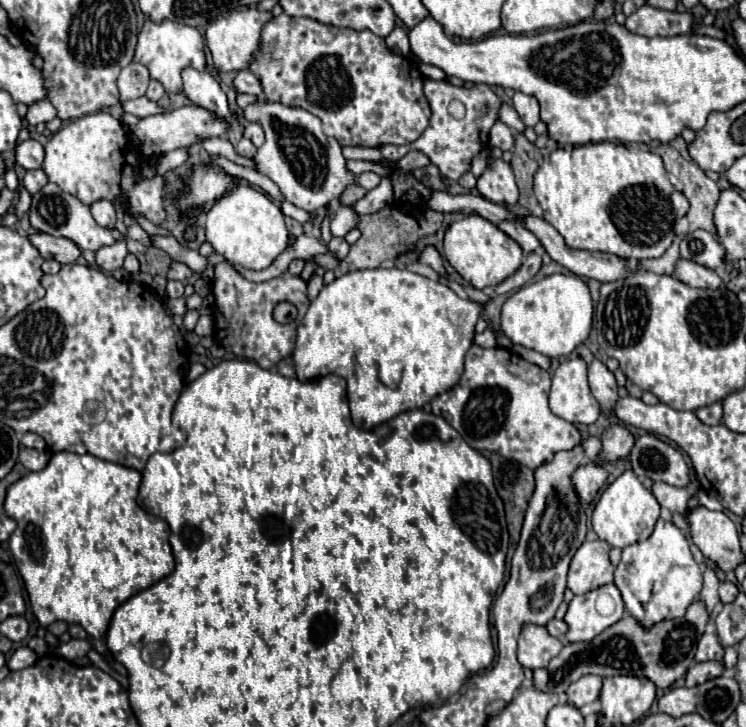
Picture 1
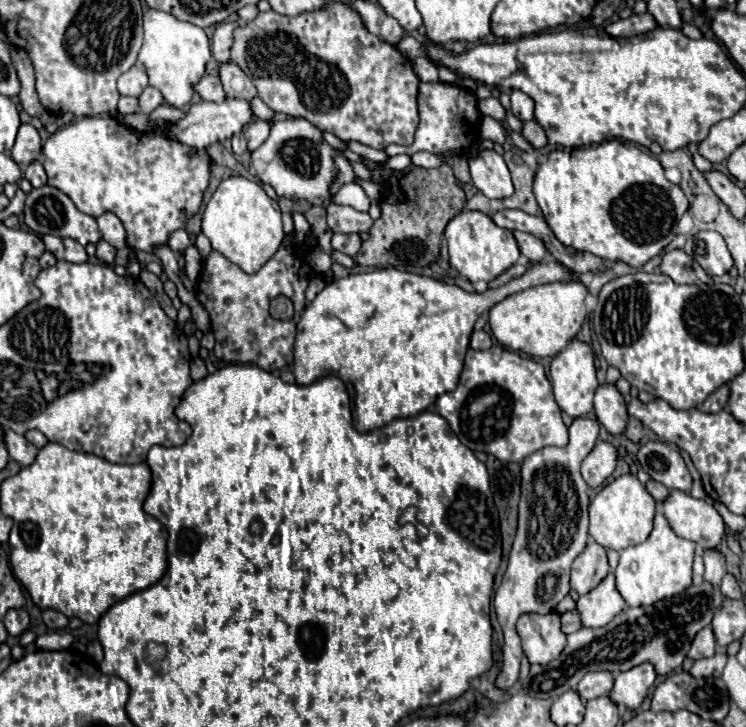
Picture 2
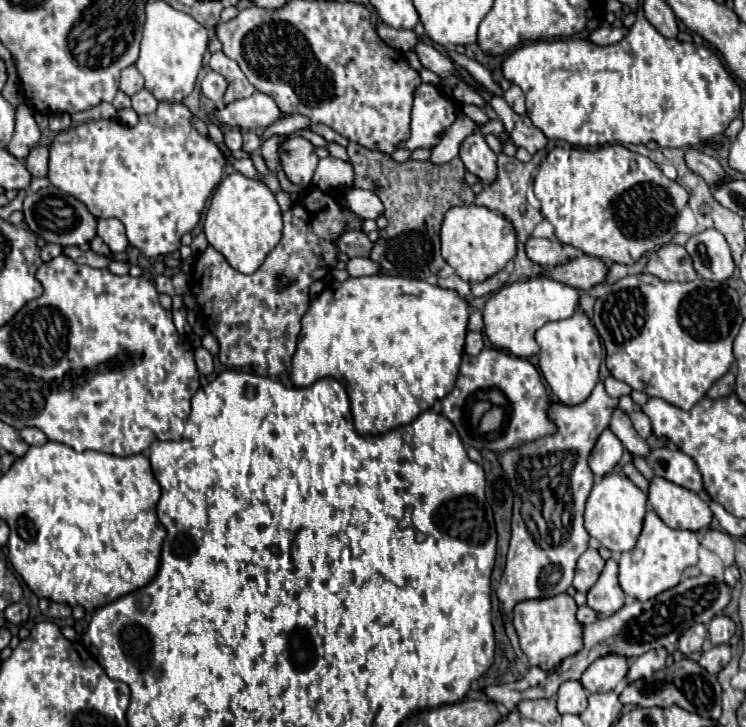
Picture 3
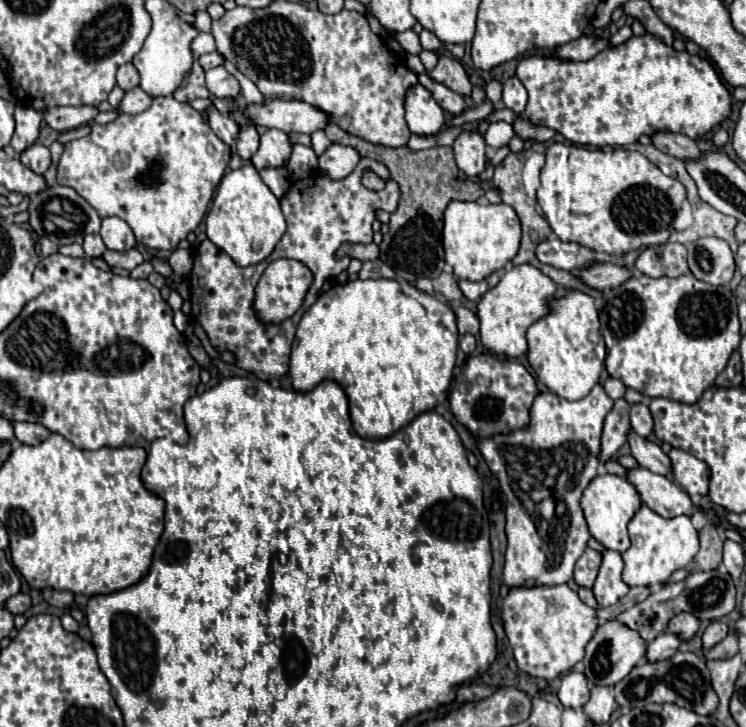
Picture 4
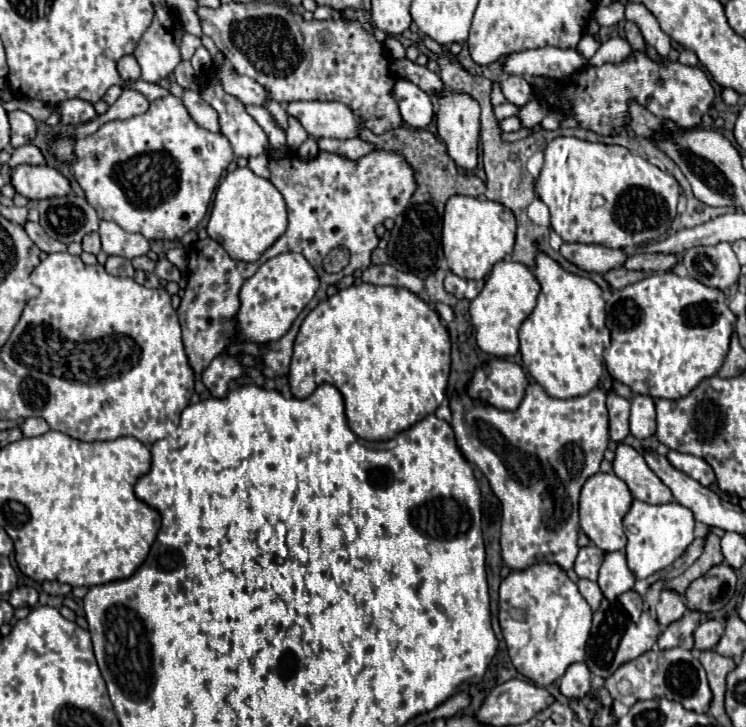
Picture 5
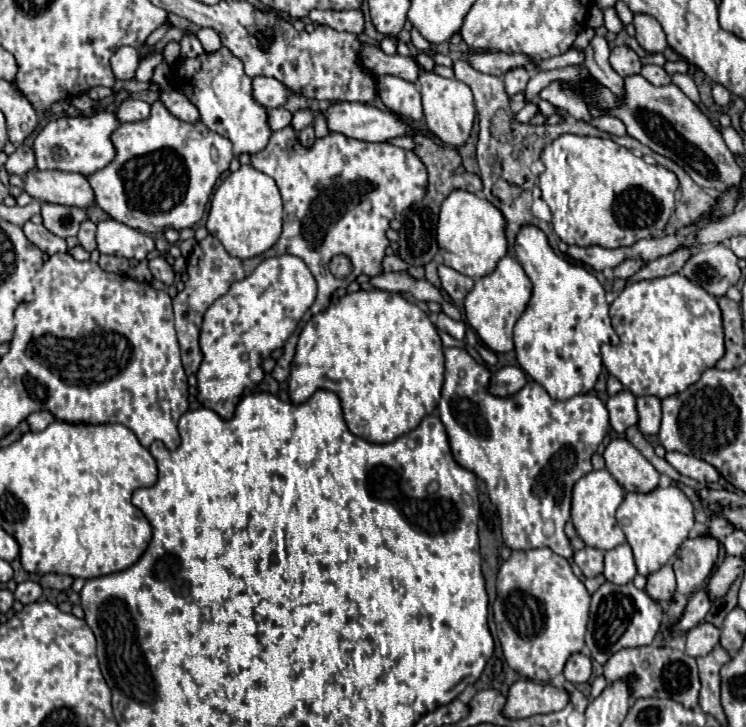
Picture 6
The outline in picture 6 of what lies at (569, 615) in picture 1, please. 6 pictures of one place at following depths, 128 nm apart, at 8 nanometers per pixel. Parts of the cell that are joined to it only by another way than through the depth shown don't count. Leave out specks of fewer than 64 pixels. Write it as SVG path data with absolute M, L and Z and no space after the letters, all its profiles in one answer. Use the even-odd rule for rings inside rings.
M620 544L606 552L604 576L612 584L628 584L636 576L634 556L632 556L632 548L628 548L628 544Z

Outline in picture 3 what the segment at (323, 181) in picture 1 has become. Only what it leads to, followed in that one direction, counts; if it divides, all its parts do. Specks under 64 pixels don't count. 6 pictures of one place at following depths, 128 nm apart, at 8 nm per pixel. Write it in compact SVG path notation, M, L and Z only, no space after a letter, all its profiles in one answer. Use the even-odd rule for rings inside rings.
M290 138L280 146L280 160L282 168L288 176L288 180L296 186L308 188L312 182L312 176L318 166L318 156L314 152L314 146L302 138Z

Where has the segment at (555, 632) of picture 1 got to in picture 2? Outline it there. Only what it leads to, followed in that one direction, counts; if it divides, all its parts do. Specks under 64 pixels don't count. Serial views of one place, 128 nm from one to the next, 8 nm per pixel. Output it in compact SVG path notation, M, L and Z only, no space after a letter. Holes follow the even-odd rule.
M576 608L562 614L562 630L564 630L566 634L576 632L576 630L580 630L580 628L582 628L582 620L580 620L580 614L578 614Z

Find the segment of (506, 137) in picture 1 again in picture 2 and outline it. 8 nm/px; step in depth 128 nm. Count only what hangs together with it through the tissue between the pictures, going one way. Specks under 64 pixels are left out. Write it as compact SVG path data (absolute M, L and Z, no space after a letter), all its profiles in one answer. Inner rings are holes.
M482 116L480 118L480 138L488 138L492 142L498 142L498 144L504 144L506 142L506 132L504 132L504 126L490 118L490 116Z

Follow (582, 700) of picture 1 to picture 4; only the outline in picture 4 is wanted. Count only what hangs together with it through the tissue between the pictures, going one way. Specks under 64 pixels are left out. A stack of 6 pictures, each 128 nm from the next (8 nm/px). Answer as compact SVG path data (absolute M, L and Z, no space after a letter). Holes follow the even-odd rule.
M606 620L596 628L592 640L588 642L582 664L584 664L584 674L590 682L600 686L614 686L622 678L626 678L636 664L644 662L644 658L646 658L644 640L640 640L640 636L636 636L636 632L632 632L630 628L624 628L620 620Z

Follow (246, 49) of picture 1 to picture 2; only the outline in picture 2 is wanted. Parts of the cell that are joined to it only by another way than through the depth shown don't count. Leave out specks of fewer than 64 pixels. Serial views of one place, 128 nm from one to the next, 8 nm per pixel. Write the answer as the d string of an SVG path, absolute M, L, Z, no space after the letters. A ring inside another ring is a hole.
M226 22L216 26L212 36L212 56L216 60L230 60L230 46L232 46L232 32L238 26L238 22Z

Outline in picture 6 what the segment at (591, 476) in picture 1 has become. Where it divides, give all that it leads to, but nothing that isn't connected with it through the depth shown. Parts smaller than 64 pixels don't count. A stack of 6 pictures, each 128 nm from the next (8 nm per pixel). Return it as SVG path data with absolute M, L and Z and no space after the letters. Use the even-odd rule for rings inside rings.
M622 390L616 396L610 396L606 406L608 406L608 412L610 412L610 426L618 434L626 432L626 428L630 428L630 426L634 426L638 422L636 396L632 392Z

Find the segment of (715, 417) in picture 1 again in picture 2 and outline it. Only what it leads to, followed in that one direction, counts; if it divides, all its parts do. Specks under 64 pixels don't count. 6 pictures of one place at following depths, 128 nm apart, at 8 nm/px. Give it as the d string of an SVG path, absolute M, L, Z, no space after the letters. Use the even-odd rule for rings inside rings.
M722 384L716 392L712 392L712 394L704 400L702 410L704 410L704 412L720 412L720 410L724 408L724 404L728 402L728 398L730 398L730 388L728 388L728 384Z

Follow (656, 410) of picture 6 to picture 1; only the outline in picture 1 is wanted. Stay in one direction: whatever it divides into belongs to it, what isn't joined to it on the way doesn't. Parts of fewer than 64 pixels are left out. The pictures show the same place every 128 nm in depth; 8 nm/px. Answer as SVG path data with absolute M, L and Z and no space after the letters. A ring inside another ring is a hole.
M610 424L604 434L602 434L602 456L600 464L604 462L616 462L618 458L624 458L630 454L634 444L634 436L630 434L628 428L620 424Z

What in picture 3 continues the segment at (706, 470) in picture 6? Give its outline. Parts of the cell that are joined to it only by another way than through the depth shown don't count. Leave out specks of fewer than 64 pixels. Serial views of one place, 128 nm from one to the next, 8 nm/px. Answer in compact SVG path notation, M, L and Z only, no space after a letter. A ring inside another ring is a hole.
M656 448L650 452L646 462L652 466L656 476L662 476L678 486L684 486L696 494L704 488L702 474L700 474L696 462L682 450Z

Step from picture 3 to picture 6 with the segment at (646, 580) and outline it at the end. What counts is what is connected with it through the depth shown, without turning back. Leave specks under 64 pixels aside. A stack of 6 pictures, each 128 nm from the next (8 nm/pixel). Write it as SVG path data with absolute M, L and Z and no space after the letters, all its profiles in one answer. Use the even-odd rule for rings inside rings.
M656 486L648 494L628 492L616 510L618 526L624 530L628 544L634 550L638 574L648 576L676 554L678 546L688 538L694 526L694 508L684 492L676 486Z

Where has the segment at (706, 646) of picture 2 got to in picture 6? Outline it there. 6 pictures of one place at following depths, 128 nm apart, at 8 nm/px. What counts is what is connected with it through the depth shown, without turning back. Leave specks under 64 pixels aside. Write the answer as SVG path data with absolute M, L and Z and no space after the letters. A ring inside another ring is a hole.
M664 564L664 568L658 568L656 572L648 574L646 578L646 592L662 602L662 604L668 604L672 600L672 594L674 594L674 588L676 588L676 580L674 580L674 572L672 572L672 566L670 564Z

